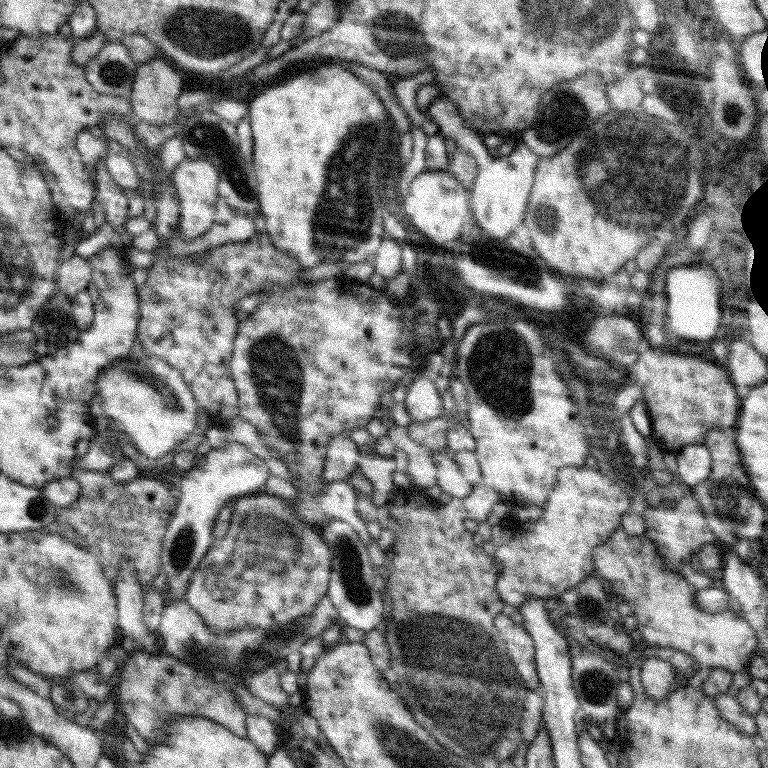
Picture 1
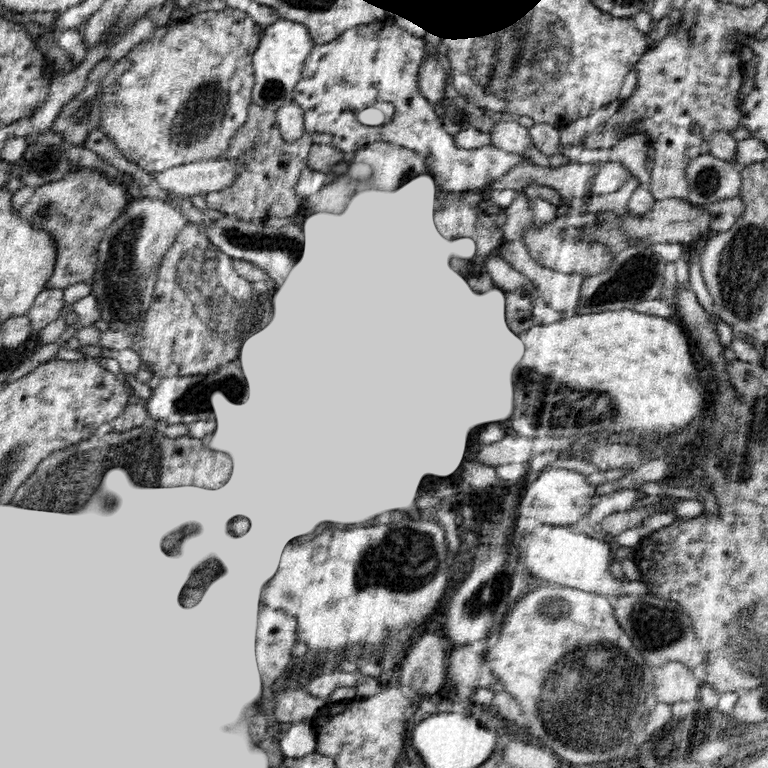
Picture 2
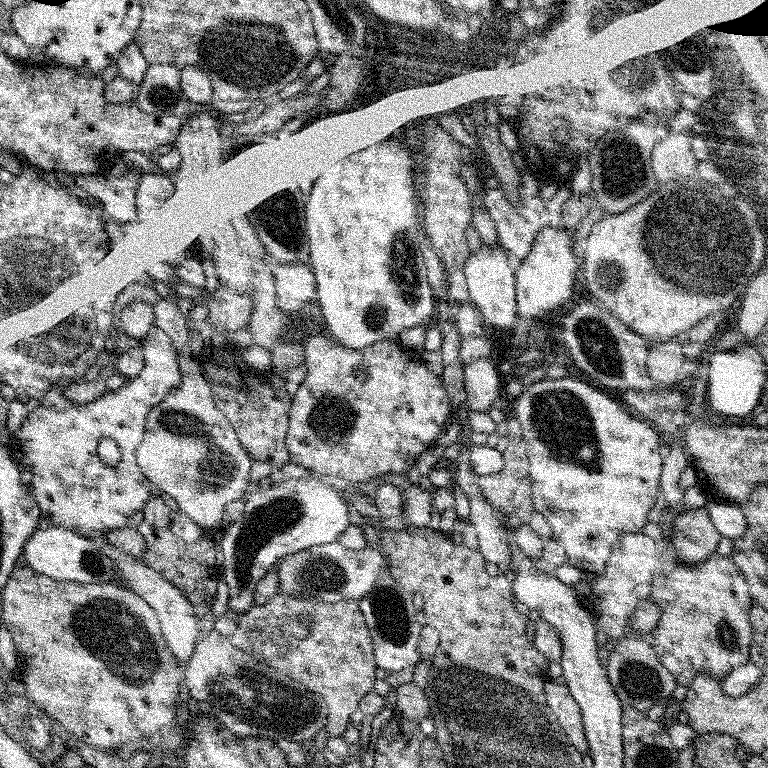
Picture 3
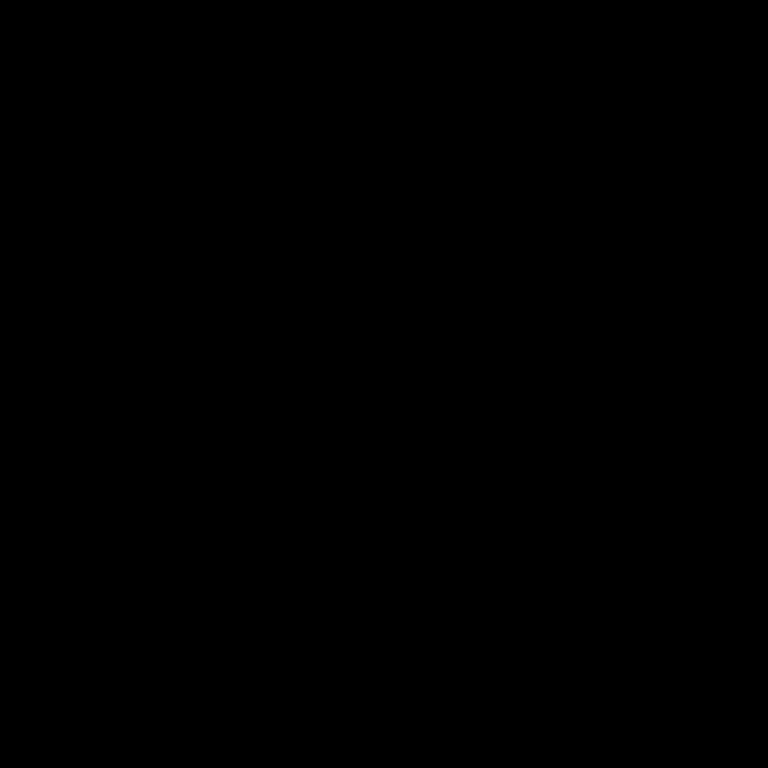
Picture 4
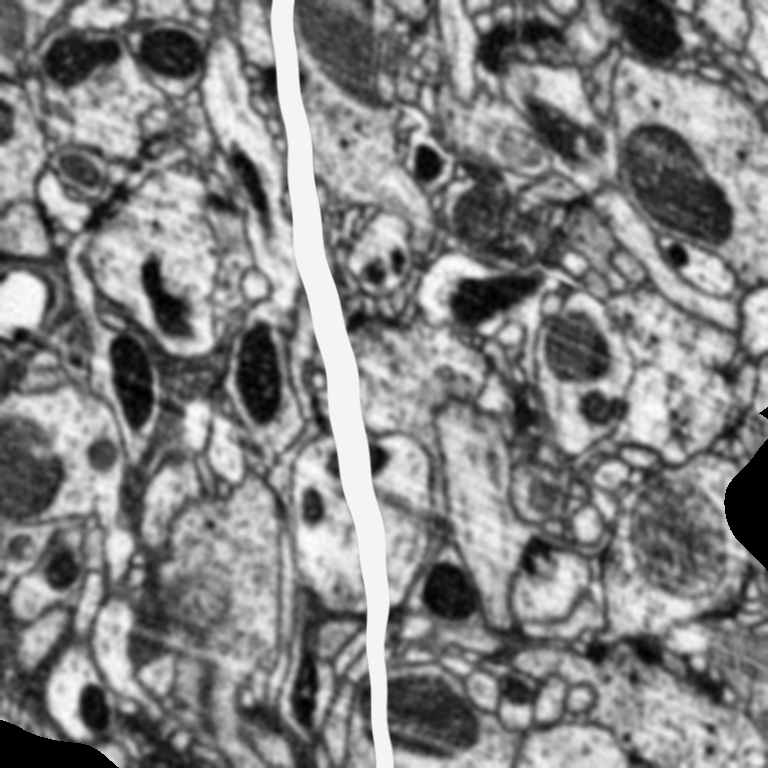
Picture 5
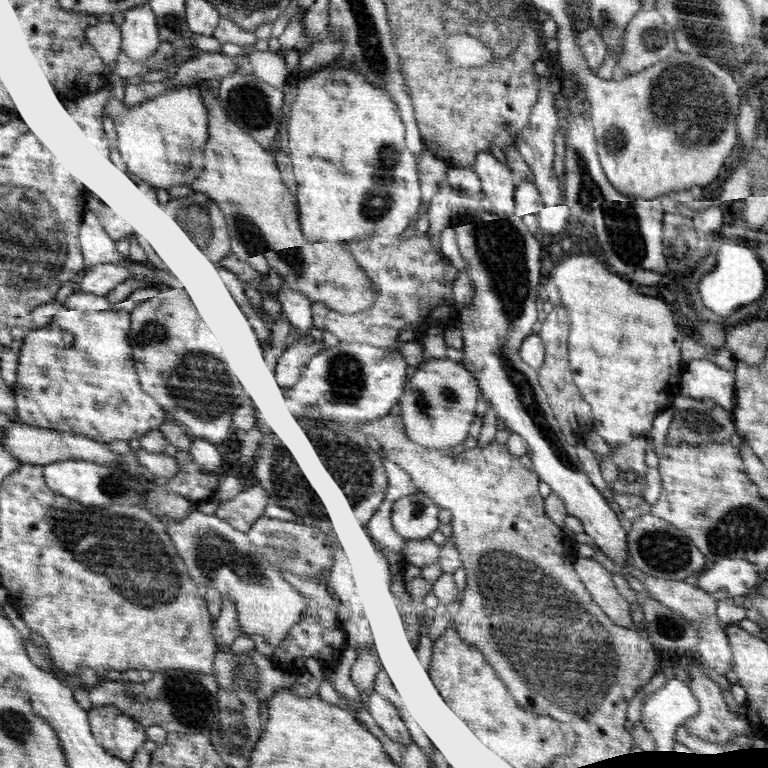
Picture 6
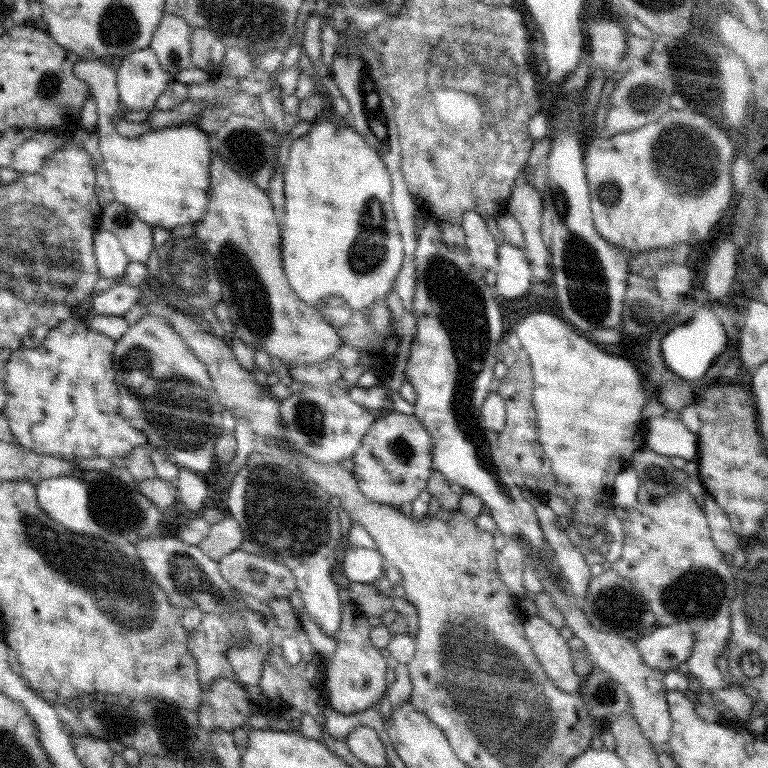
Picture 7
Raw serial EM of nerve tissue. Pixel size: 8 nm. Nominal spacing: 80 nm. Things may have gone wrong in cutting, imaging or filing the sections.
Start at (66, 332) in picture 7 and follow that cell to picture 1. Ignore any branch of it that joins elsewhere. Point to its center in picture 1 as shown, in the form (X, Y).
(9, 407)

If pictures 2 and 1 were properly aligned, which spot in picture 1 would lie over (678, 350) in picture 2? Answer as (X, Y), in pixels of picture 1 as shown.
(285, 97)

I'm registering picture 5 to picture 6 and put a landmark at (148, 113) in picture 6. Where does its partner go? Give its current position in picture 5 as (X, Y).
(560, 611)

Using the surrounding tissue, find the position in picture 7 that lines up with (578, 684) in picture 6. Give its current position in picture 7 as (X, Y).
(519, 746)

